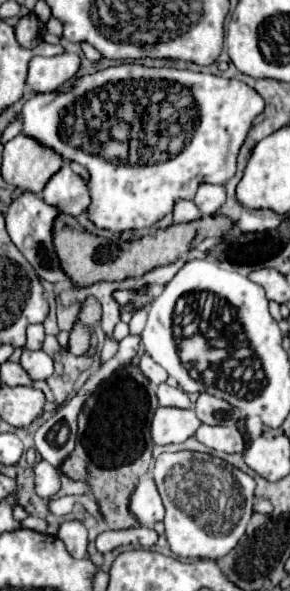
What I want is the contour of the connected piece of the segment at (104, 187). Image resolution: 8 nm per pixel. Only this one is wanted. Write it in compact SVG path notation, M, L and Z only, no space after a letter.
M121 64L77 78L67 92L33 94L23 104L17 120L23 124L21 134L37 140L63 160L87 166L91 174L89 220L97 228L125 232L151 228L173 210L175 202L193 200L197 186L203 182L225 184L235 174L239 148L263 108L265 102L259 92L241 80L191 70Z

